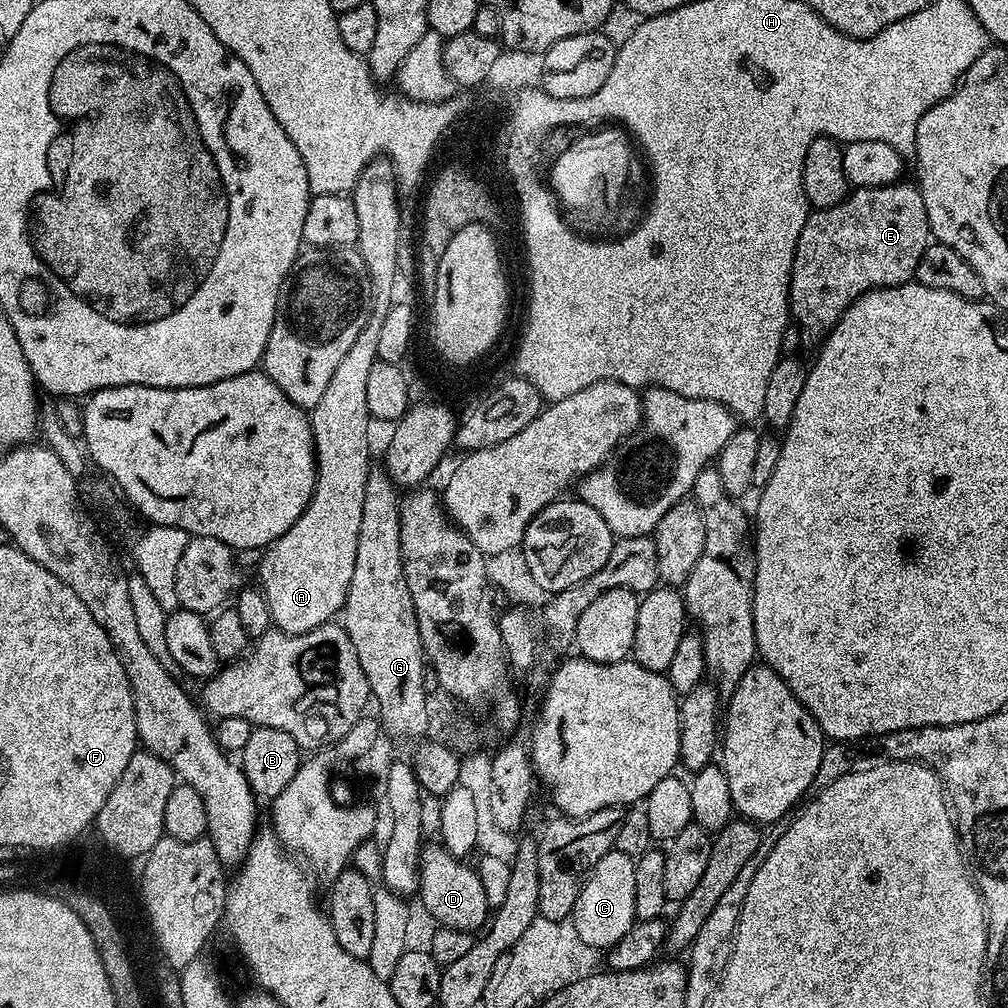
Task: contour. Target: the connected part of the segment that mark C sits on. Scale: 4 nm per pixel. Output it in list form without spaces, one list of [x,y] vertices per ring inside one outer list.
[[[615,850],[602,854],[598,862],[584,877],[584,884],[580,887],[578,902],[574,902],[574,910],[570,917],[570,924],[577,931],[577,937],[582,938],[589,946],[599,950],[607,950],[630,930],[630,926],[637,921],[634,910],[634,870],[636,869],[635,859]]]

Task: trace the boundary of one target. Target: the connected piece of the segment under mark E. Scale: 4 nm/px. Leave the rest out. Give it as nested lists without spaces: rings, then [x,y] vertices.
[[[897,182],[878,186],[877,188],[858,188],[849,191],[848,196],[842,202],[838,202],[829,208],[818,208],[809,211],[806,218],[806,226],[802,226],[802,234],[798,234],[798,246],[794,250],[794,262],[792,263],[792,273],[790,274],[790,286],[788,287],[788,310],[791,319],[800,327],[800,336],[804,340],[809,340],[813,346],[819,345],[827,336],[828,331],[840,321],[842,314],[859,296],[864,292],[869,292],[875,288],[889,288],[899,284],[907,284],[915,277],[918,258],[928,249],[930,243],[930,233],[928,230],[928,219],[926,218],[926,202],[922,202],[922,194],[915,183]]]

